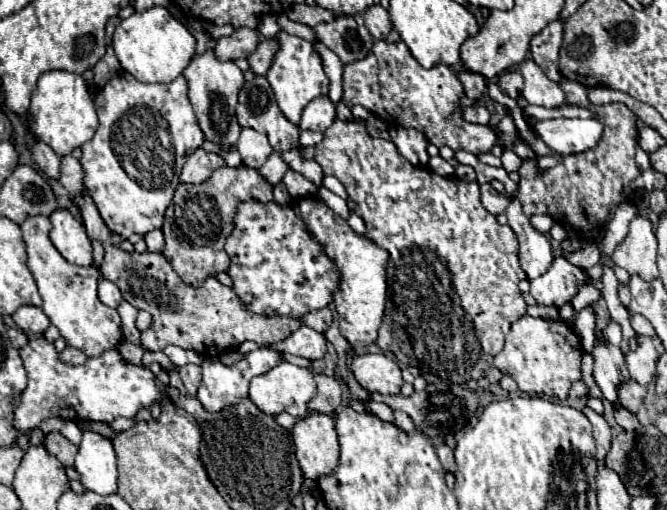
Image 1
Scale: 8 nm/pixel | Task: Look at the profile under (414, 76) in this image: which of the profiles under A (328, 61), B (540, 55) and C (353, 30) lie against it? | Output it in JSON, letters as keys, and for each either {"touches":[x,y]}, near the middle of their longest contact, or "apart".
{"A":{"touches":[342,81]},"B":"apart","C":{"touches":[364,56]}}

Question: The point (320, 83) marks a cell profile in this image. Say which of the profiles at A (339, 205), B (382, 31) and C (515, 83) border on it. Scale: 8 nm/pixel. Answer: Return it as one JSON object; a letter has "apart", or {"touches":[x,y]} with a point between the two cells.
{"A":"apart","B":"apart","C":"apart"}

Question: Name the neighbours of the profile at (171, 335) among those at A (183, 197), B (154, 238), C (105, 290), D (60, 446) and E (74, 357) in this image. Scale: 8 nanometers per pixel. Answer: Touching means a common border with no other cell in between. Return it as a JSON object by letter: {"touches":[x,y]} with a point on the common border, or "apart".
{"A":{"touches":[179,275]},"B":{"touches":[153,251]},"C":{"touches":[115,284]},"D":"apart","E":"apart"}

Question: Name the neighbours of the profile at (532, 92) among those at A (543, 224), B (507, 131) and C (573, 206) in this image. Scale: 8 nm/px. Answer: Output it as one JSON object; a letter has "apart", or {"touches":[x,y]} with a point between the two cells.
{"A":"apart","B":"apart","C":{"touches":[562,90]}}

